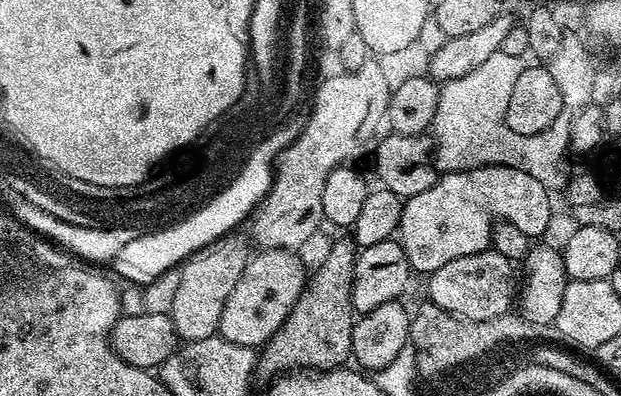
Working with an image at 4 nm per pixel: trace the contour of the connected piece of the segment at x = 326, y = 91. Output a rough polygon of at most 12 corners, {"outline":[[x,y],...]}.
{"outline":[[373,61],[327,78],[252,218],[261,249],[323,225],[327,175],[357,157],[391,81]]}

